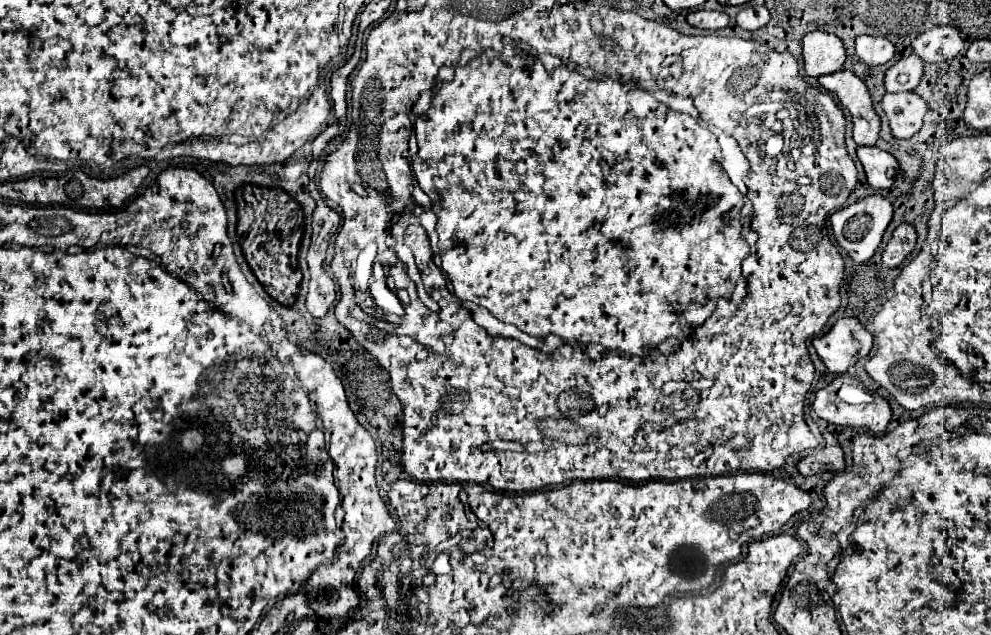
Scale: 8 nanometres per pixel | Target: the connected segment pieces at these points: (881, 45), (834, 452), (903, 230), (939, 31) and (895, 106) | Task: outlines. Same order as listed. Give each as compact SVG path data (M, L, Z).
M858 36L856 38L856 56L868 66L880 66L894 58L896 48L886 38L874 36Z
M824 432L824 448L812 456L802 458L798 464L798 470L802 476L824 474L830 470L834 470L834 472L844 470L844 452L842 452L838 440L830 432Z
M900 224L890 242L886 244L882 258L884 258L884 266L900 266L904 262L904 258L914 250L916 246L916 230L910 224Z
M934 26L912 42L912 50L924 62L946 62L964 50L964 40L952 26Z
M914 92L884 94L882 108L888 116L894 138L912 138L922 128L928 104Z

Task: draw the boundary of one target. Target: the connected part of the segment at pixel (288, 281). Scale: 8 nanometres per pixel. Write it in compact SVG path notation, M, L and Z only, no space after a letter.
M248 184L236 190L236 206L238 238L250 270L276 302L282 306L292 306L302 282L302 272L296 260L304 232L304 216L300 204L280 188L262 188Z

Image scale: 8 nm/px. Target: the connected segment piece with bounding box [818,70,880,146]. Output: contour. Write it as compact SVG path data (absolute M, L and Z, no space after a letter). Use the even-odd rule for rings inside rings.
M838 70L818 78L820 86L838 96L840 104L848 108L854 124L854 142L858 146L874 146L880 132L880 118L872 106L866 84L848 70Z

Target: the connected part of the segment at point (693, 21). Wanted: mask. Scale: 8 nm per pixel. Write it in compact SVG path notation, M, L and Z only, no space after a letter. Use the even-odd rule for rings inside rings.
M696 10L690 12L688 24L702 28L702 30L722 30L728 26L728 14L726 12L712 12L712 10Z

